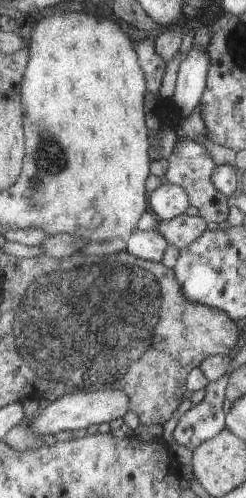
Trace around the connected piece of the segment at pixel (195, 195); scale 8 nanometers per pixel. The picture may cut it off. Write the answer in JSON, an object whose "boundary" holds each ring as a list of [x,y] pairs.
{"boundary":[[[179,138],[172,148],[168,159],[168,168],[162,178],[171,184],[179,185],[188,196],[188,203],[195,206],[198,215],[206,222],[223,222],[227,218],[228,200],[221,194],[211,182],[210,176],[214,162],[209,157],[209,152],[202,145]]]}

